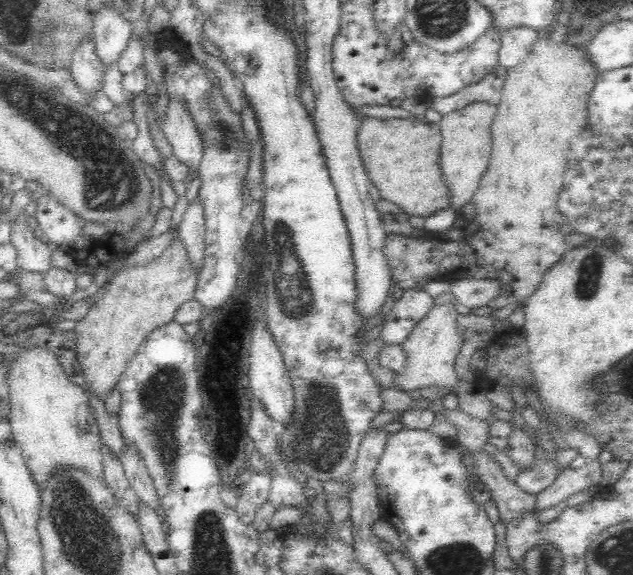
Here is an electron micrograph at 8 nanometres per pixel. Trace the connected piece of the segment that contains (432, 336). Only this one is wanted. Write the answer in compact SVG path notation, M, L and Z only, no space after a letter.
M443 303L435 305L417 322L411 335L400 344L407 354L407 369L399 375L394 374L395 389L408 392L436 385L438 389L445 389L445 393L455 392L452 385L455 381L455 361L461 341L456 334L458 315L453 303Z

